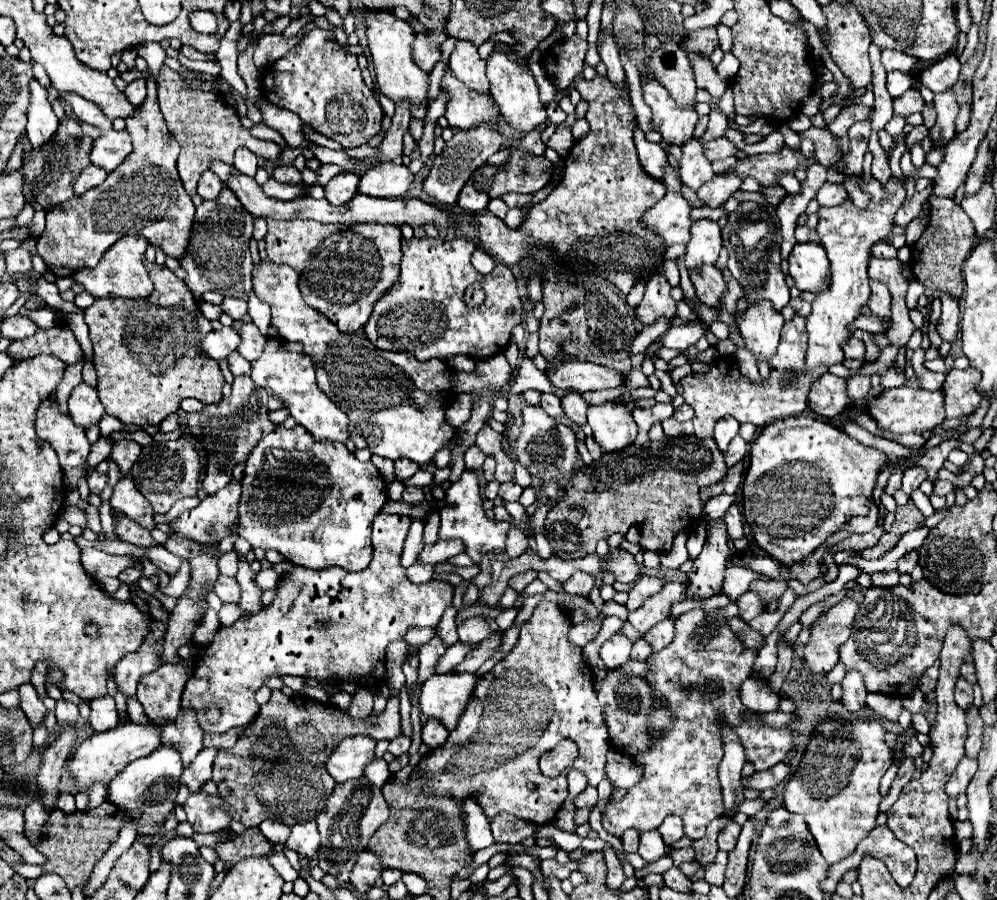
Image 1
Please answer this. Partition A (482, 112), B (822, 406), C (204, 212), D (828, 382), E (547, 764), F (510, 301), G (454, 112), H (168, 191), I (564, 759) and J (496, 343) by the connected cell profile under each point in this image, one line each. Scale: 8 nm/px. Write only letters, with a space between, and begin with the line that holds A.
A G
B D
C
E I
F J
H

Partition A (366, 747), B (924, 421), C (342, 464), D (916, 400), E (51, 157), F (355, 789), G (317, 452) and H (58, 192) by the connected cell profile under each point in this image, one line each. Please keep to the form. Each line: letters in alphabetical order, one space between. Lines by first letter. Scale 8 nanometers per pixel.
A
B D
C G
E H
F

